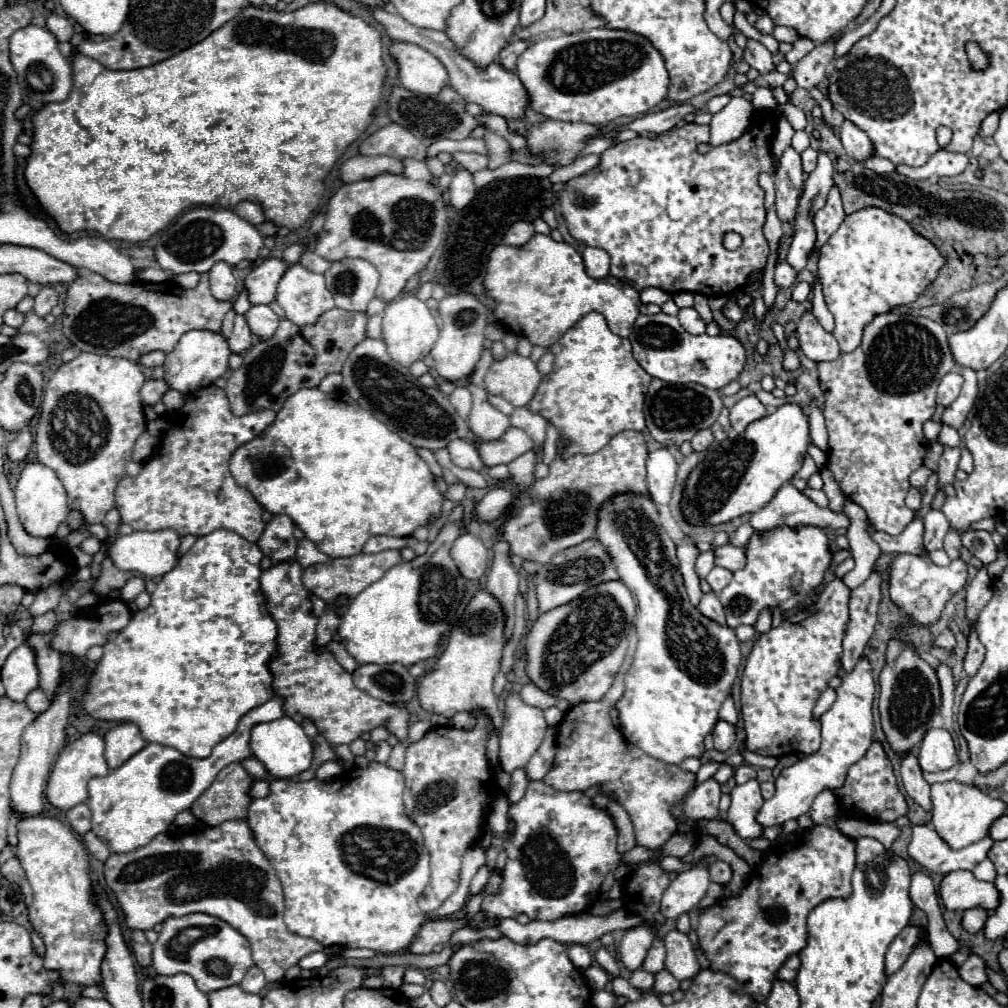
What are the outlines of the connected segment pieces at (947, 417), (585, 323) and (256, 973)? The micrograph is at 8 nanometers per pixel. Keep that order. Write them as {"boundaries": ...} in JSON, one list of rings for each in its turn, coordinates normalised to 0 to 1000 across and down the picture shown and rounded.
{"boundaries":[[[[952,365],[952,369],[956,373],[954,389],[952,389],[952,393],[935,411],[935,421],[944,423],[948,427],[960,415],[960,409],[966,403],[966,397],[968,397],[968,391],[970,391],[970,385],[968,385],[968,369],[962,367],[962,365]]],[[[585,310],[548,343],[550,367],[540,373],[522,403],[546,419],[562,438],[558,454],[587,450],[617,427],[639,427],[639,395],[647,373],[637,367],[625,347],[625,337],[605,329],[599,313]]],[[[250,958],[246,964],[244,964],[244,968],[242,968],[242,972],[238,974],[238,980],[242,982],[242,984],[248,984],[248,986],[258,986],[258,982],[264,978],[264,970],[262,970],[262,966],[258,964],[258,960],[254,960],[254,958]]]]}

